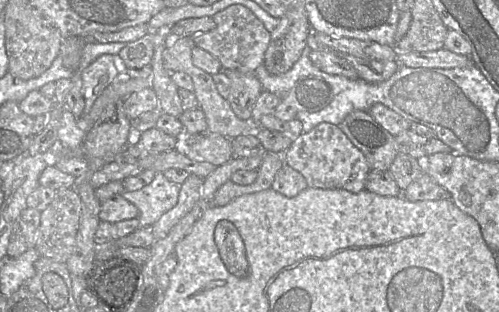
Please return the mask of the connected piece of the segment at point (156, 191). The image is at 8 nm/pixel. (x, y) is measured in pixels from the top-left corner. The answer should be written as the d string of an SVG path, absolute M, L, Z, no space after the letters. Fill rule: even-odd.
M156 173L153 181L137 191L122 193L139 210L139 228L154 225L165 213L174 208L181 185L169 181L163 173Z

